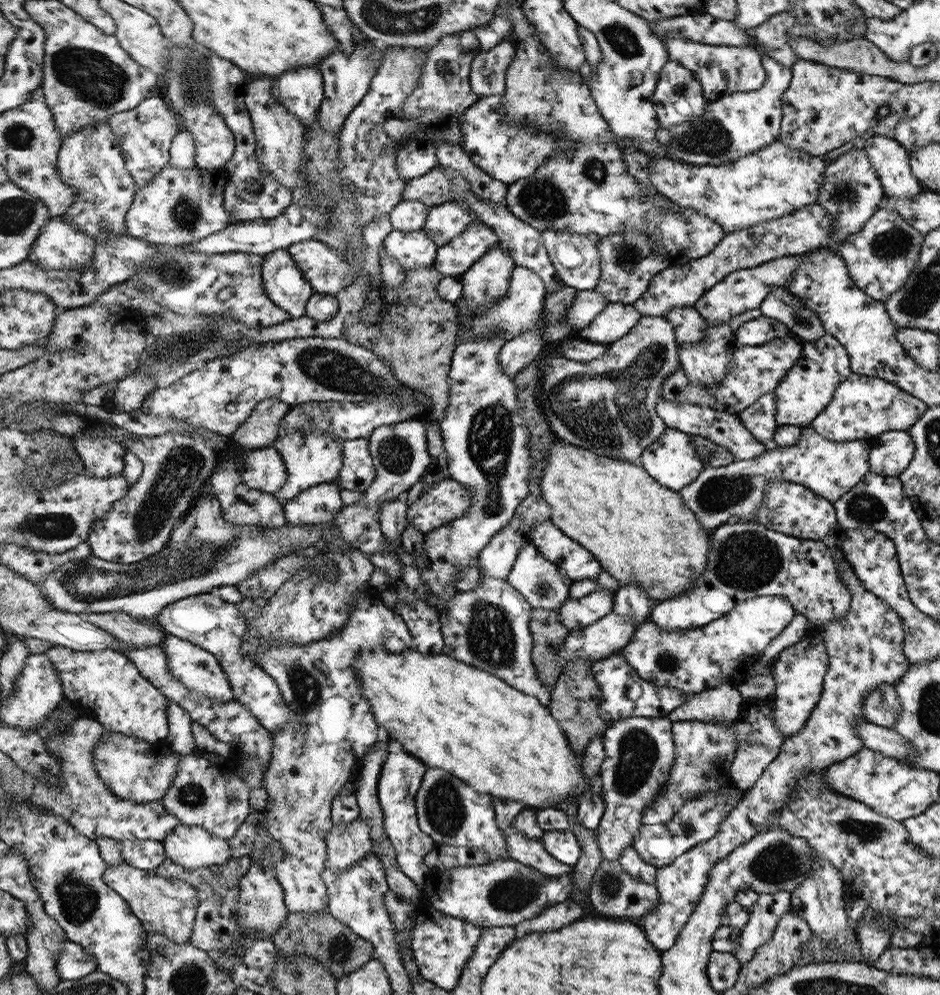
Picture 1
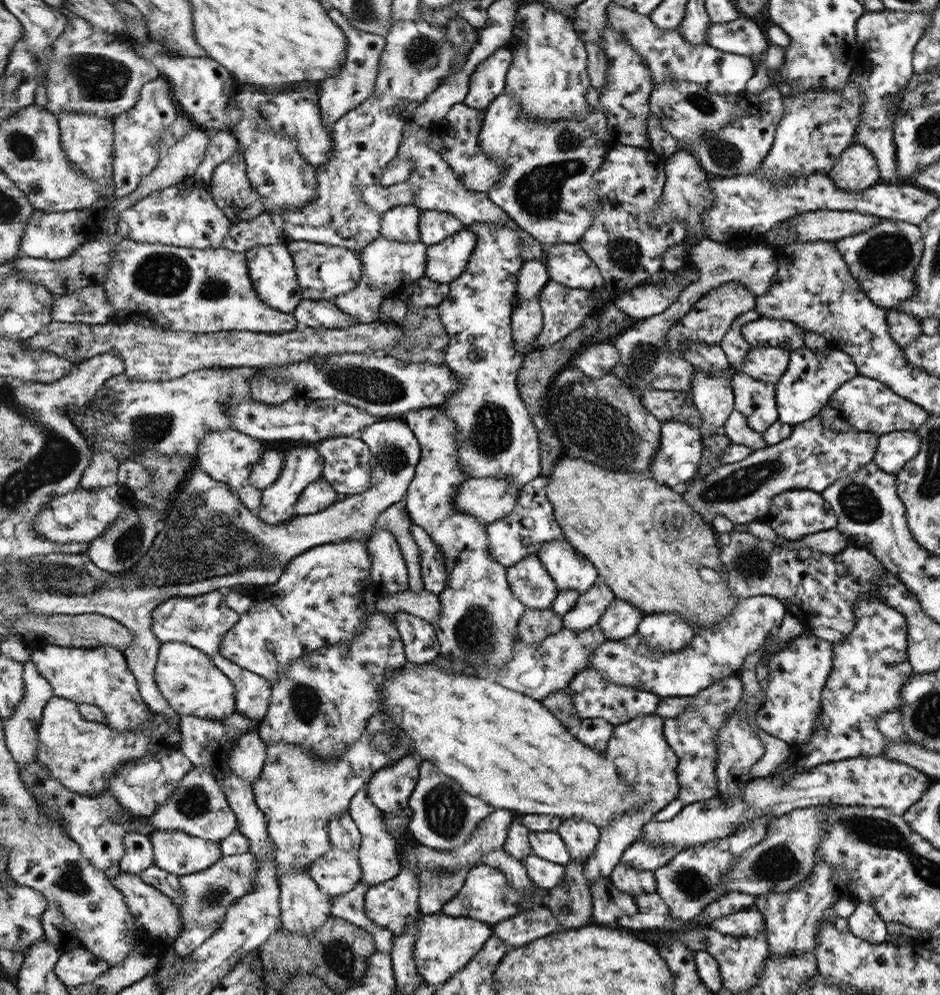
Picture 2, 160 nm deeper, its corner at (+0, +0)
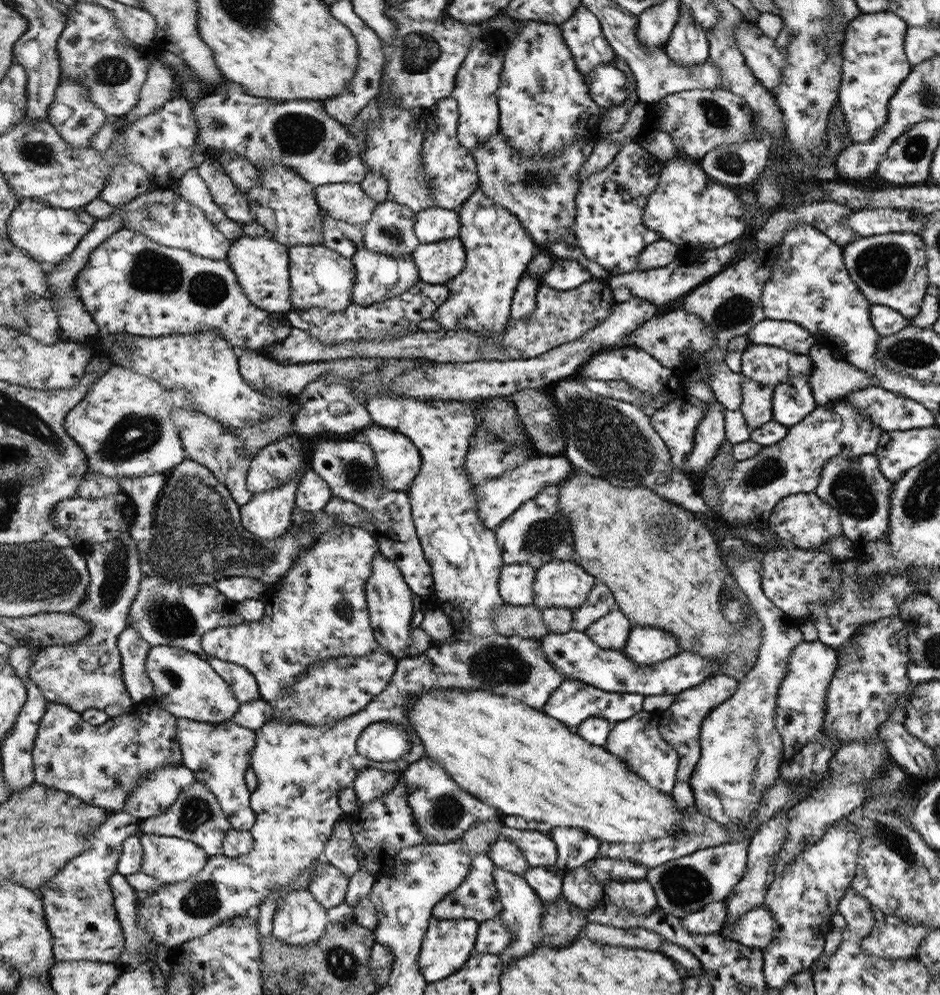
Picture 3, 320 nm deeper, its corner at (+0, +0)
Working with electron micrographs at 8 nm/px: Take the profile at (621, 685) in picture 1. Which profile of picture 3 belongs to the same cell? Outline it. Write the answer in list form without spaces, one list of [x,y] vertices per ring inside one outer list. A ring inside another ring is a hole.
[[[570,678],[562,681],[562,684],[550,694],[549,700],[540,709],[546,715],[566,724],[568,728],[576,727],[590,718],[603,718],[610,724],[616,724],[628,720],[642,711],[644,697],[642,694],[608,692]]]

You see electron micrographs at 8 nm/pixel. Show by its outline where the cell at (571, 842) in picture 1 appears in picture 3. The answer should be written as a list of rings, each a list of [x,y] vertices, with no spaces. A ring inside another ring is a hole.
[[[526,826],[522,829],[500,827],[500,838],[508,838],[525,855],[531,868],[553,867],[557,864],[557,843],[550,834],[536,831]]]

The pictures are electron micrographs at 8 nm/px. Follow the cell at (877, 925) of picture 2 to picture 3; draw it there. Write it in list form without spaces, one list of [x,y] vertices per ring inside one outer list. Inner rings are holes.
[[[851,886],[839,900],[837,911],[846,919],[848,938],[862,940],[873,931],[876,921],[872,916],[871,902],[859,895]]]

